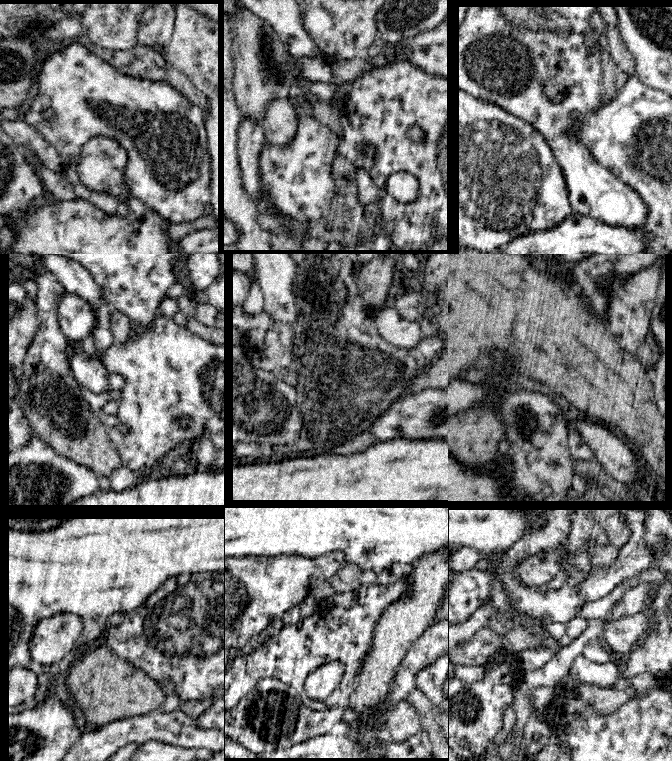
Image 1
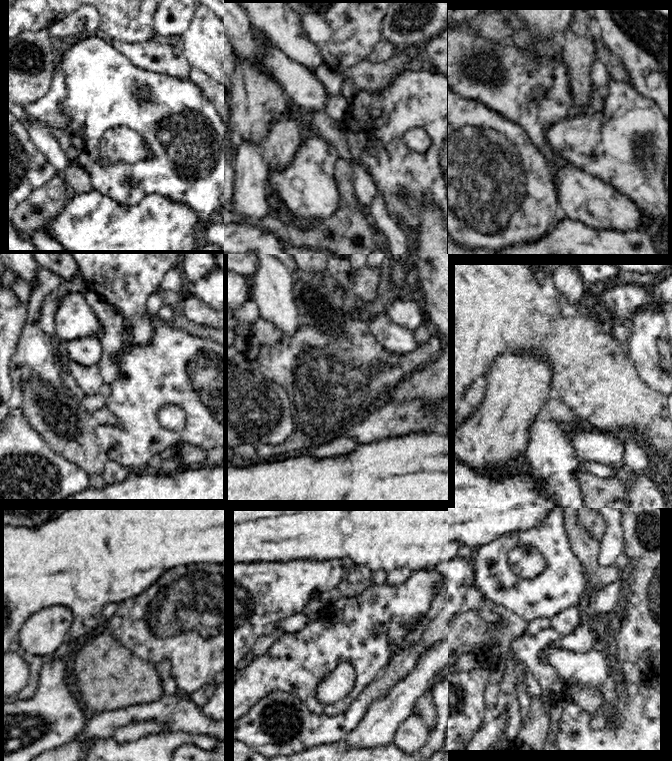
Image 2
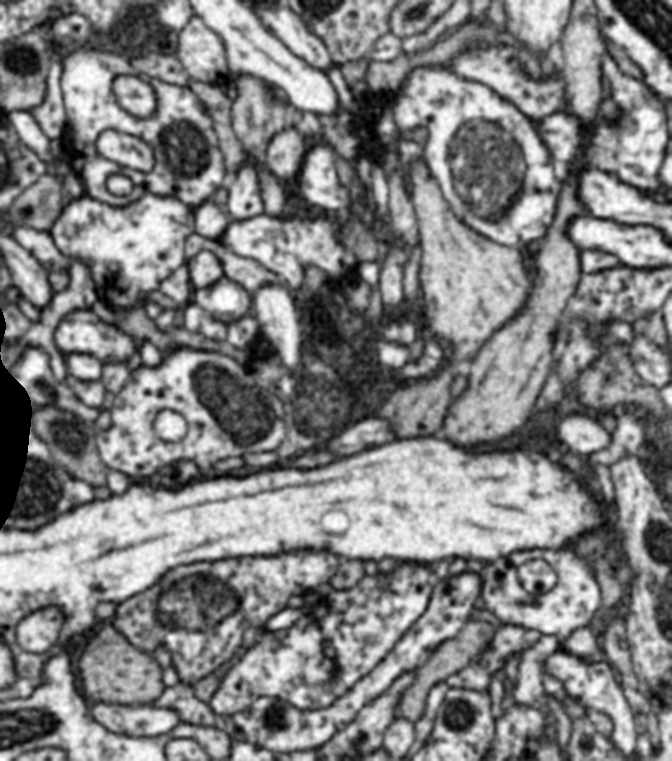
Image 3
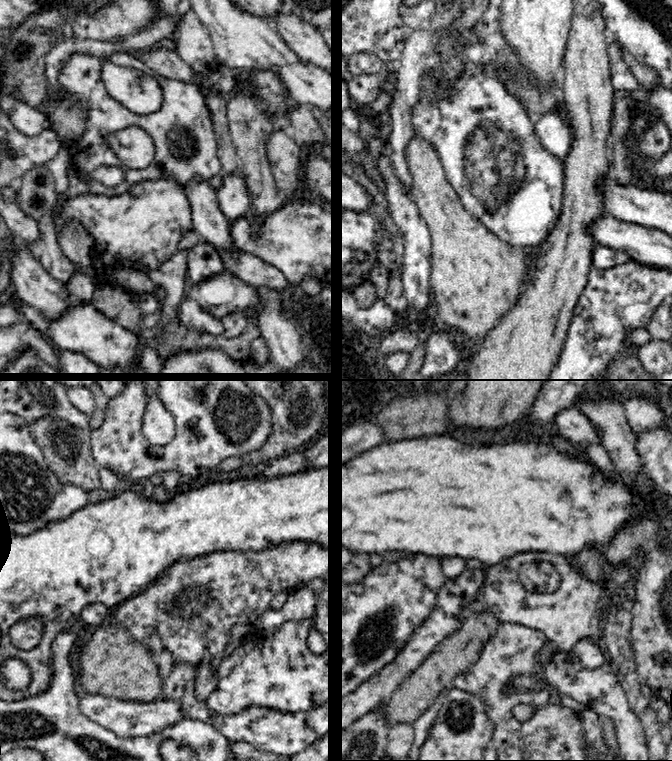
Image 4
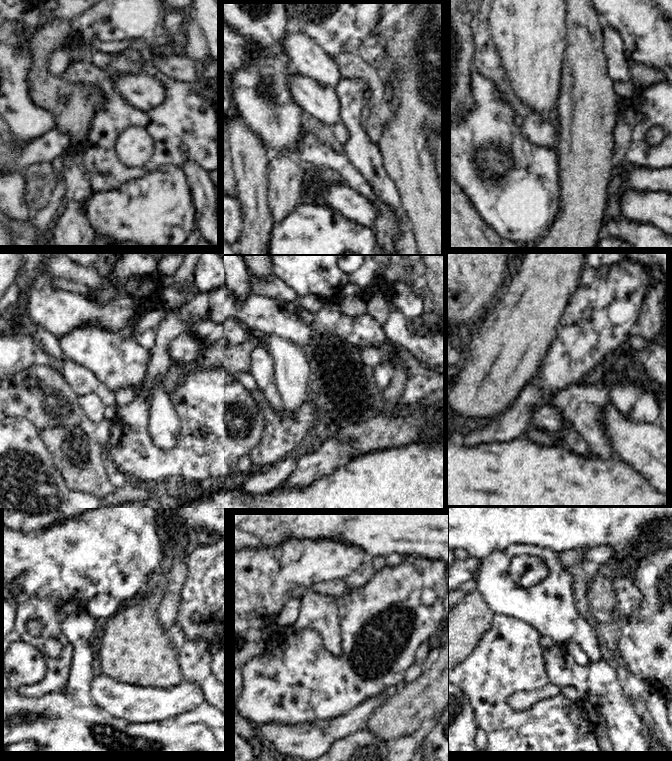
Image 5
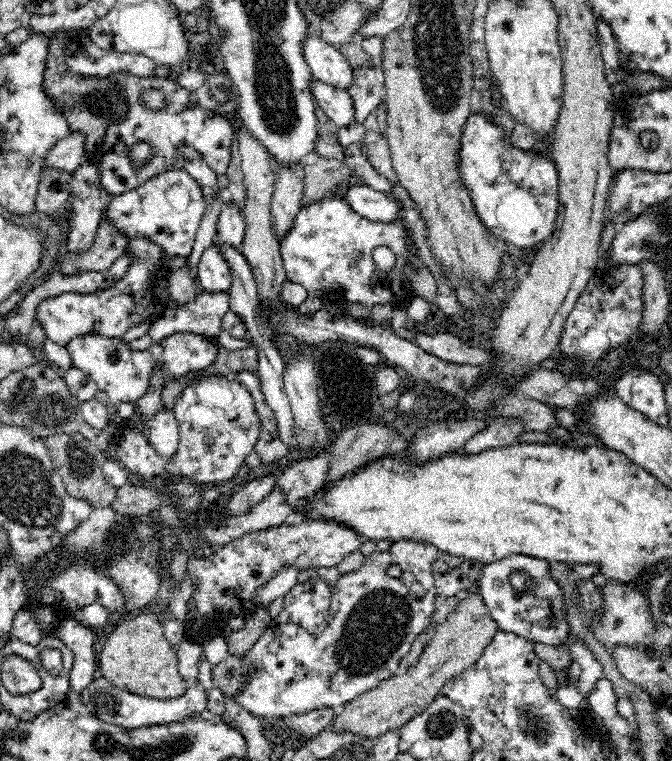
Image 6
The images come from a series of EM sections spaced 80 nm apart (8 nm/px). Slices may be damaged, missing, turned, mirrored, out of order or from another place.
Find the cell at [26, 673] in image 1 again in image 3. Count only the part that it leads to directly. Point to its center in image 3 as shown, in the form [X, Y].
[0, 670]

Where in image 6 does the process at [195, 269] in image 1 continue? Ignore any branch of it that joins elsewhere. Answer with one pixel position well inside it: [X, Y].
[214, 274]

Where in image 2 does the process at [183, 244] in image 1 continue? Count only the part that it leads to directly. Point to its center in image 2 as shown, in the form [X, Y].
[240, 239]

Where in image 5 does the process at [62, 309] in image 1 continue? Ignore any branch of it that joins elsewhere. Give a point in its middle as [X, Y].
[119, 362]

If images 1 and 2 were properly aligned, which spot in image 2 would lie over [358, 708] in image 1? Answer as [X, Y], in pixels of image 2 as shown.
[366, 714]

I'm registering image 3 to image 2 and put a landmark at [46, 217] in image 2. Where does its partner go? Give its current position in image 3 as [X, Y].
[37, 221]

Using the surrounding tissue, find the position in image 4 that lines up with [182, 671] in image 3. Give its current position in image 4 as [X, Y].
[173, 671]

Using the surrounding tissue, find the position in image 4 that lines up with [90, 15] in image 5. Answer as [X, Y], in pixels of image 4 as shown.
[91, 16]

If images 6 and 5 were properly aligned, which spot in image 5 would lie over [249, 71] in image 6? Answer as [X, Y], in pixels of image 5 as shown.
[242, 75]

